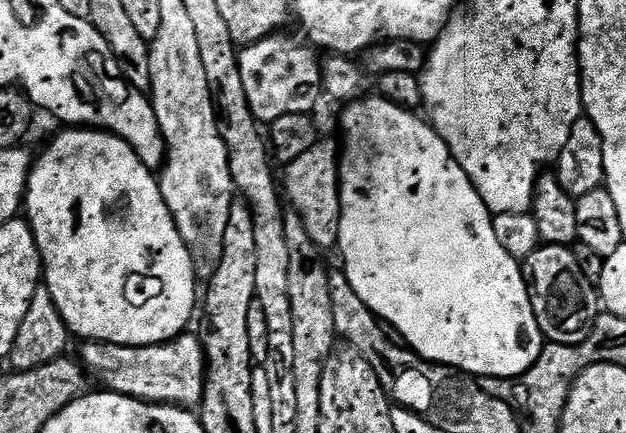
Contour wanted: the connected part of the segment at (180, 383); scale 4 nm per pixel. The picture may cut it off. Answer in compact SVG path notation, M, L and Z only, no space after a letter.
M182 333L168 343L156 343L150 347L128 347L114 343L86 342L79 354L79 362L90 376L101 382L100 386L116 395L142 399L144 403L164 403L186 409L200 408L205 397L205 349L200 338Z

